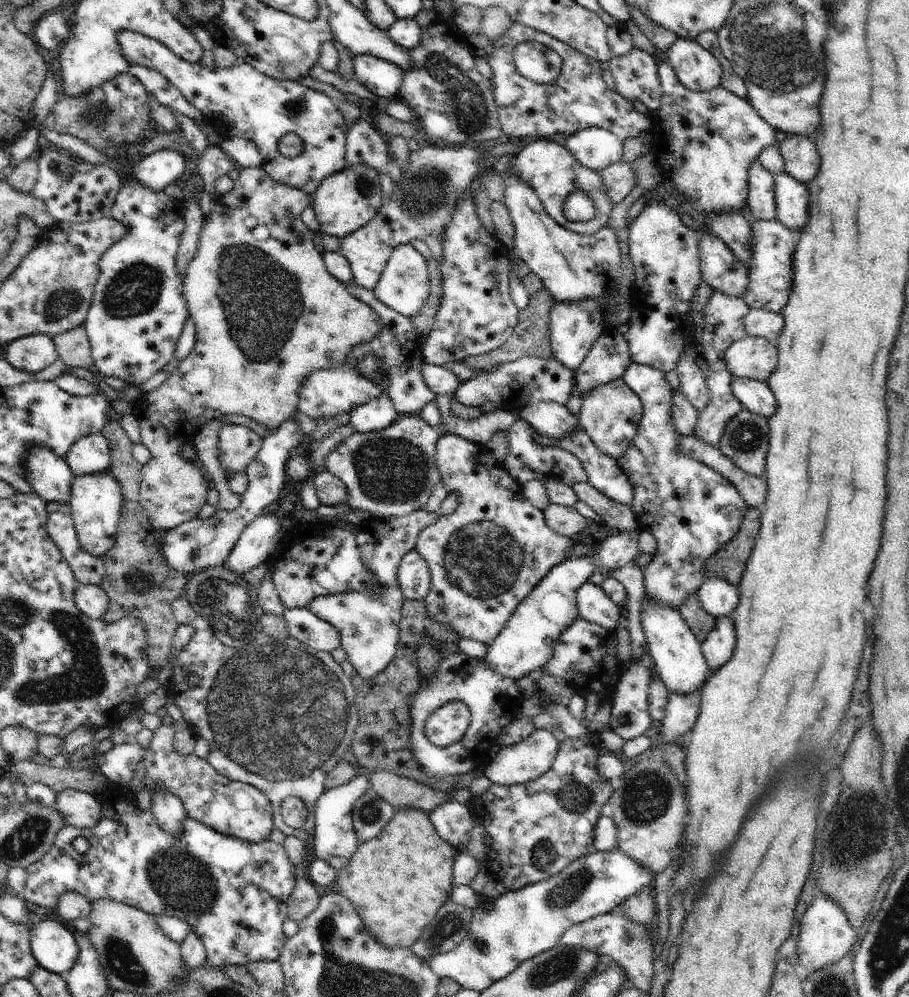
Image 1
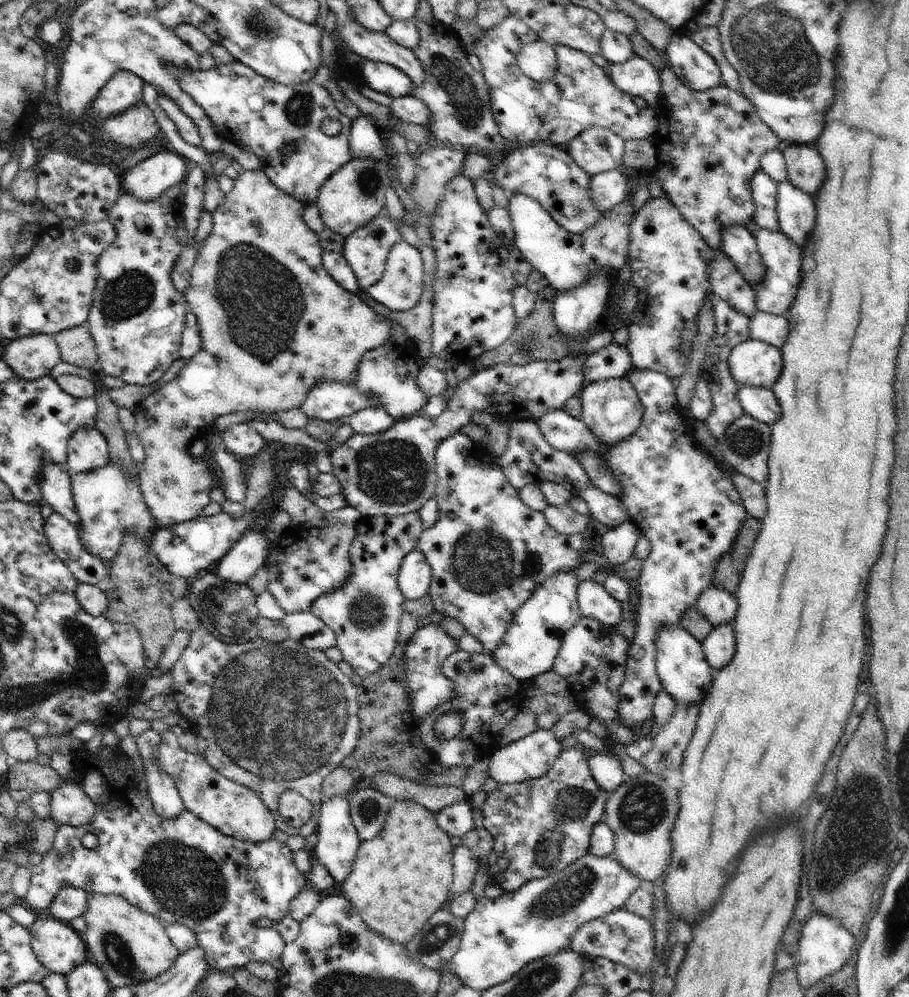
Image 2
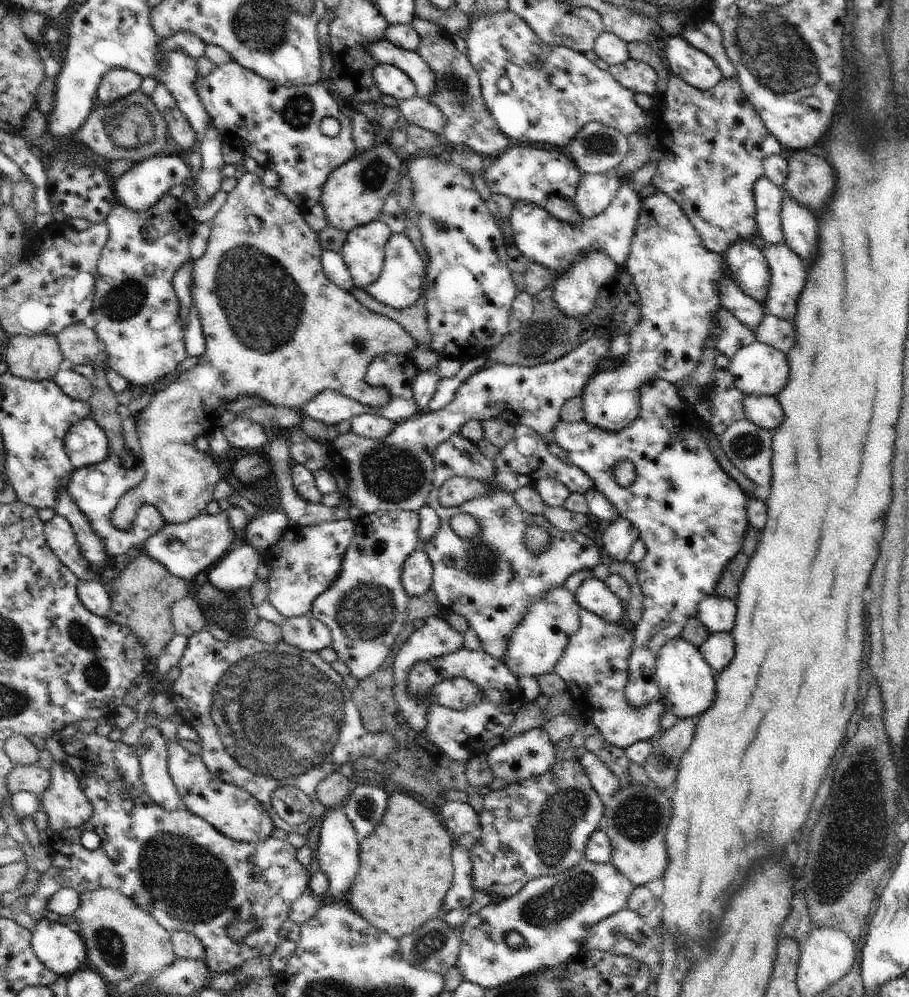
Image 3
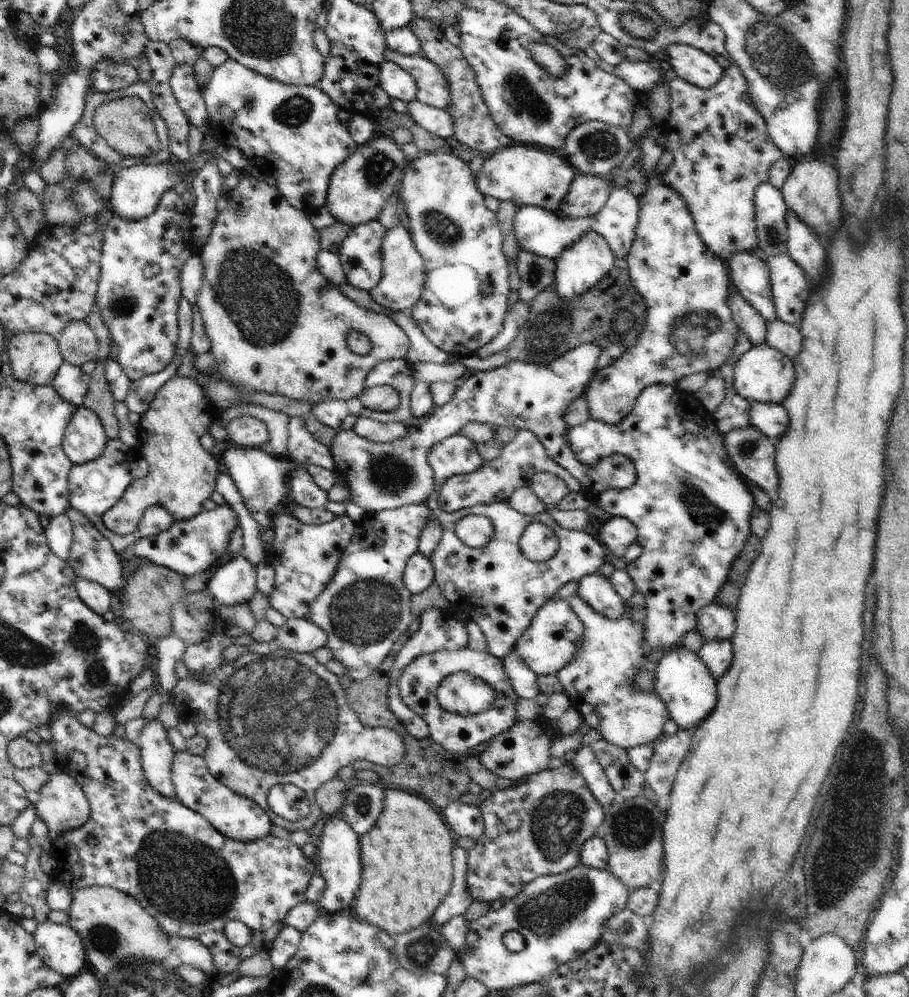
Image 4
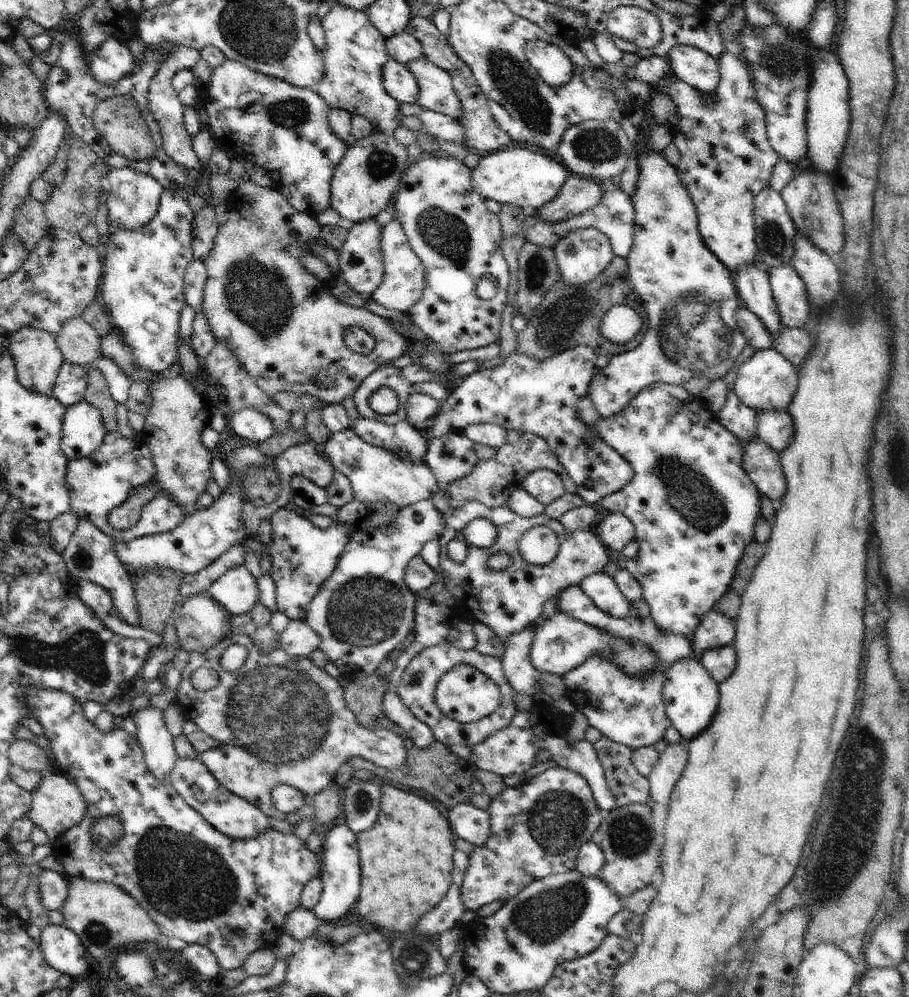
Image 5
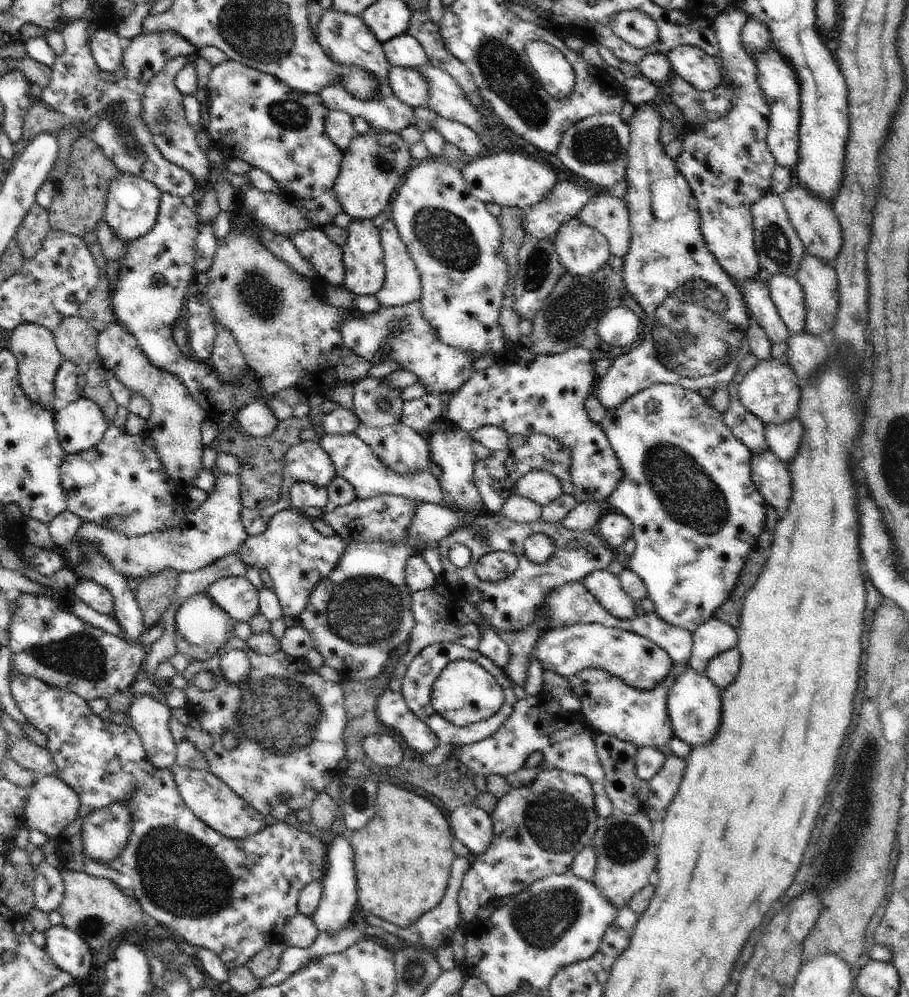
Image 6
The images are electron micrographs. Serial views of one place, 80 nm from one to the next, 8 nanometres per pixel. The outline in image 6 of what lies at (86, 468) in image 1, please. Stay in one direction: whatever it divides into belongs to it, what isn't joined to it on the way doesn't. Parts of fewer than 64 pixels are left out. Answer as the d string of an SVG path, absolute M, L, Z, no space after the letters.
M81 397L56 413L56 430L67 455L85 452L100 444L109 424L98 404Z

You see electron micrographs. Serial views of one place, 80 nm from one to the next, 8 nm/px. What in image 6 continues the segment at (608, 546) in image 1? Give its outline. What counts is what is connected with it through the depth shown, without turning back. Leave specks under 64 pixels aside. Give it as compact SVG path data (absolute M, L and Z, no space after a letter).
M610 512L601 516L595 532L613 550L621 550L622 545L632 537L634 526L620 512Z

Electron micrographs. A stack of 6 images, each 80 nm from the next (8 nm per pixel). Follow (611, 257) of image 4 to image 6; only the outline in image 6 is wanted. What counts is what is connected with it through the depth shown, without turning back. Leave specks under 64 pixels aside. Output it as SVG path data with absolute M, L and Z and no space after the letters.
M578 218L568 220L552 240L558 262L566 272L574 274L592 274L600 270L610 260L609 241L604 234L597 232Z

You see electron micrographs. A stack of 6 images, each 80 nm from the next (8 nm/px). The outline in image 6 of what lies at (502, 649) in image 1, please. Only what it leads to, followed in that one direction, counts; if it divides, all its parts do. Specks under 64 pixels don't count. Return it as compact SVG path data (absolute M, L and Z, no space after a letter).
M553 622L538 638L533 656L542 671L550 670L570 678L586 668L596 668L618 676L636 690L654 690L672 670L668 654L648 638L597 623L561 625Z

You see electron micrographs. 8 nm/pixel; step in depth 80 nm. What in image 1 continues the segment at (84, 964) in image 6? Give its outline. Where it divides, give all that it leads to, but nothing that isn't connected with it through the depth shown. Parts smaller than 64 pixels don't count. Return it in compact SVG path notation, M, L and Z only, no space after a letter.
M59 920L35 923L30 928L29 941L39 966L59 975L70 972L80 954L72 928Z

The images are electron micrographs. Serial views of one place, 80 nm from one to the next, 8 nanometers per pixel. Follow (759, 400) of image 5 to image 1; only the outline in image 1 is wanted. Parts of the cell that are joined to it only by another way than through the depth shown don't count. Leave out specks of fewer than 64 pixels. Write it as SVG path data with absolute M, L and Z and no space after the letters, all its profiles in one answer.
M745 334L726 350L723 357L734 377L766 382L776 368L778 350L776 344L764 337Z

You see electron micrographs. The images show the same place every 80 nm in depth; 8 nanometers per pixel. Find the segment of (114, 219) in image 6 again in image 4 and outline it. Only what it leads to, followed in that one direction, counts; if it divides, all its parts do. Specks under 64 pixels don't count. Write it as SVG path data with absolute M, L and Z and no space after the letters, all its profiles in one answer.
M134 165L117 168L113 176L109 208L113 216L125 218L126 221L139 221L150 216L158 206L162 195L181 182L180 172L166 165Z

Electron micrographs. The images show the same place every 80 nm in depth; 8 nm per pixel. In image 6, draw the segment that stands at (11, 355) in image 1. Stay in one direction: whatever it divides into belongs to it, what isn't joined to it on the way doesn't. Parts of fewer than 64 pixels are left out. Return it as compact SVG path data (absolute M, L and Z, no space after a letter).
M20 324L10 336L10 352L17 361L18 380L22 392L34 404L54 409L54 400L56 400L54 380L64 359L55 346L53 332L38 324Z

